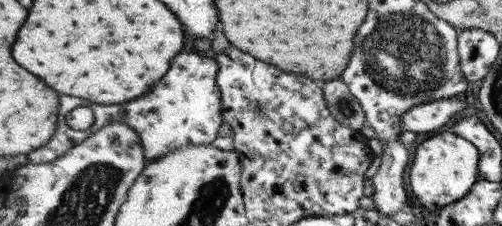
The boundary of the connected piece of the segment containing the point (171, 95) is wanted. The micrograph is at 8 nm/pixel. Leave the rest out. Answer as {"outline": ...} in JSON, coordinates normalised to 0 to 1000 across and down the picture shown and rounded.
{"outline":[[[382,235],[355,248],[339,310],[339,336],[307,381],[307,407],[287,425],[283,442],[267,442],[259,460],[205,465],[179,460],[191,487],[191,549],[179,575],[147,575],[135,558],[131,522],[143,487],[159,469],[175,469],[175,442],[151,425],[124,425],[124,531],[108,611],[68,673],[60,673],[48,708],[68,721],[102,721],[159,646],[171,615],[203,580],[203,566],[233,540],[257,549],[283,597],[283,637],[291,650],[295,717],[323,695],[367,642],[418,642],[434,602],[438,549],[446,513],[440,398],[430,381],[438,296],[420,239]]]}

